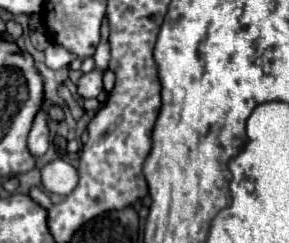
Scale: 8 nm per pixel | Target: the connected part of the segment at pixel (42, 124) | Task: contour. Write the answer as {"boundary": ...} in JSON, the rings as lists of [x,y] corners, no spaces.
{"boundary":[[[44,110],[38,112],[36,120],[34,120],[34,126],[28,134],[28,150],[32,156],[42,156],[46,150],[48,150],[48,120],[46,120],[46,114]]]}

